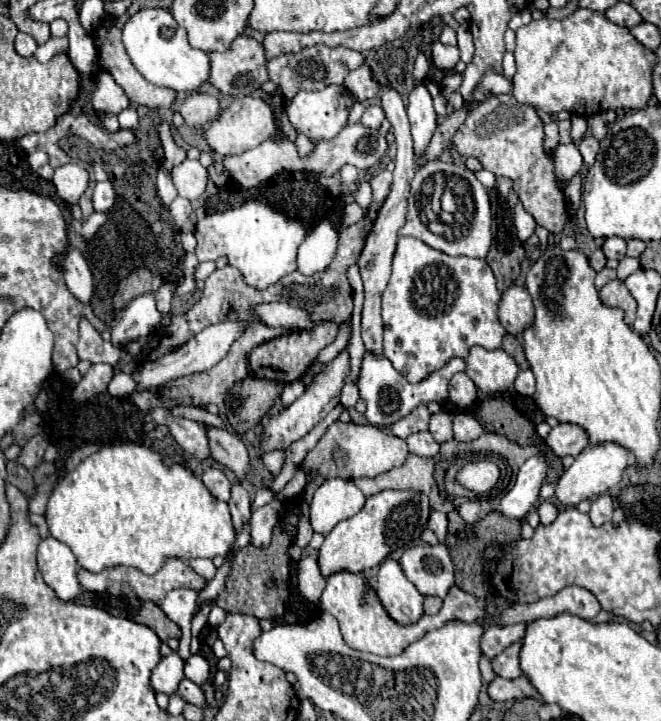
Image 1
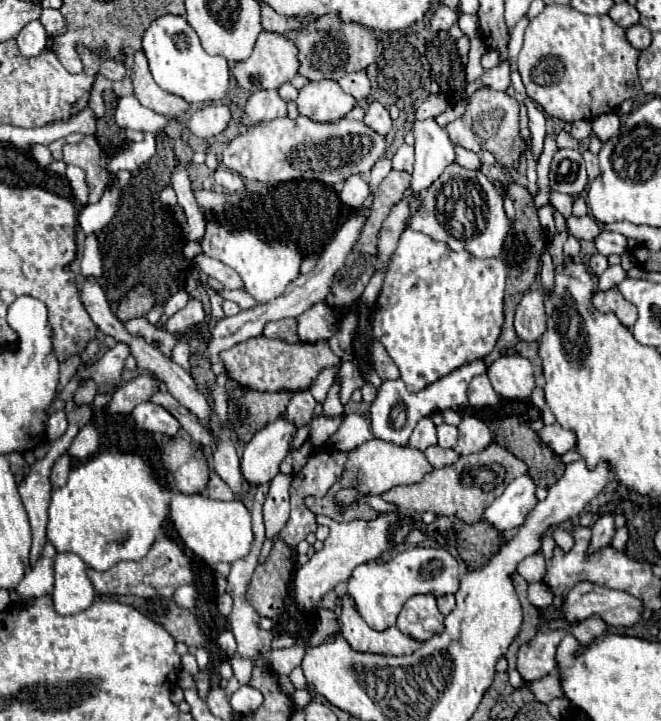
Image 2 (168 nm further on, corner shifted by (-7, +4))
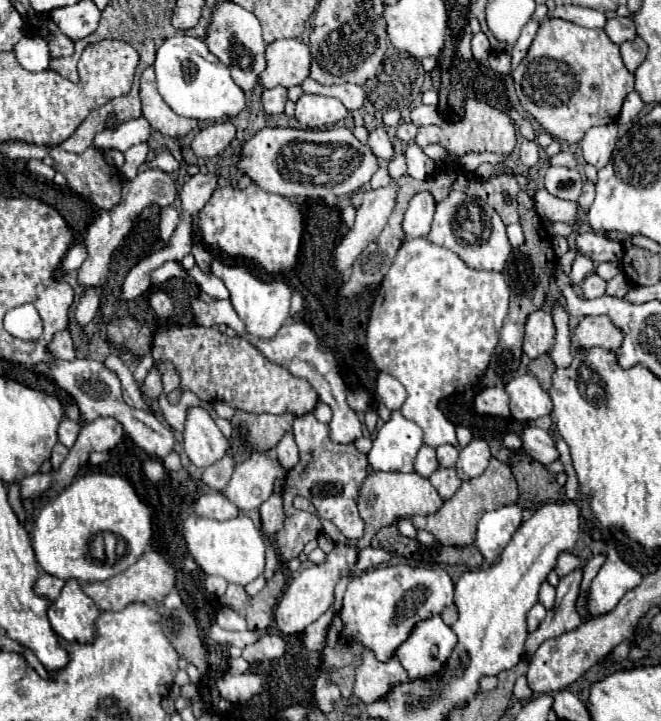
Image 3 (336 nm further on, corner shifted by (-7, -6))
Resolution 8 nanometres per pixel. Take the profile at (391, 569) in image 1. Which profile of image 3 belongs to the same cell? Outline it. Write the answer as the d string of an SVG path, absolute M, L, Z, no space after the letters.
M439 615L421 621L397 649L397 659L411 681L439 675L457 645L457 635Z

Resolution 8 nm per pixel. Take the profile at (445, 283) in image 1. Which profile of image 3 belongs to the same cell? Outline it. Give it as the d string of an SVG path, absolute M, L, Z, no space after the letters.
M417 237L417 239L409 239L401 245L401 249L397 251L397 257L391 265L391 269L387 271L385 279L381 281L379 285L379 291L377 291L377 297L371 305L371 313L369 313L369 321L367 321L367 353L371 355L375 367L383 373L389 373L393 375L405 389L407 389L407 401L403 403L401 407L401 415L413 423L417 423L421 429L423 429L423 443L429 445L429 447L439 447L439 445L445 445L445 443L451 443L453 447L459 449L459 443L457 443L457 437L455 437L455 425L449 423L449 419L441 413L439 409L439 401L453 395L453 393L463 393L467 389L473 389L479 379L483 377L487 365L489 365L489 359L497 347L497 341L499 341L499 331L501 331L501 325L503 325L503 319L507 315L507 305L509 305L509 285L505 283L505 277L497 271L477 271L477 269L471 269L467 267L453 251L445 249L445 247L439 247L423 237Z

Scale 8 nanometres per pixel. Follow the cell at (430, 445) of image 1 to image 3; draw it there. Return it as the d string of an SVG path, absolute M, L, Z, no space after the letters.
M437 469L429 481L445 501L451 499L455 495L455 491L461 487L461 479L457 477L455 469Z

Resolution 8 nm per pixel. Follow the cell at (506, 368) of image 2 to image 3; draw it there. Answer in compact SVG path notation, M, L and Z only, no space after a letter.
M531 373L511 379L505 391L511 397L511 415L517 421L535 421L539 417L551 415L553 411L551 397L541 389Z

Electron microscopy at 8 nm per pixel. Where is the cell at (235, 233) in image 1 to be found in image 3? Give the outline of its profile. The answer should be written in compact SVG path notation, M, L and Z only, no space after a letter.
M219 259L213 261L213 275L219 277L225 287L229 289L229 301L235 309L235 313L245 323L245 331L251 335L257 335L259 339L273 339L277 331L287 323L289 319L289 303L291 303L291 287L285 281L271 281L265 283L249 273L245 267L229 267L221 263Z

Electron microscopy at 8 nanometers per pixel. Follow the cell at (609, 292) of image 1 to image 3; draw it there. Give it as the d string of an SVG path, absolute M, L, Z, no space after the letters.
M583 317L571 335L571 349L591 349L603 347L607 351L617 351L623 335L611 327L609 319L603 317Z

